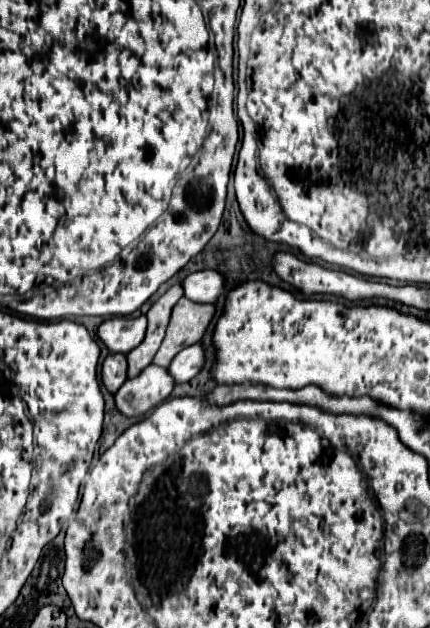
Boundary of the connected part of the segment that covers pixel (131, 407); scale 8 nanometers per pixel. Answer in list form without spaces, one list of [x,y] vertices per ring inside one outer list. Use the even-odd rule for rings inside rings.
[[[149,365],[137,377],[127,379],[115,393],[115,405],[125,417],[141,417],[163,403],[173,391],[173,377],[165,367]]]

